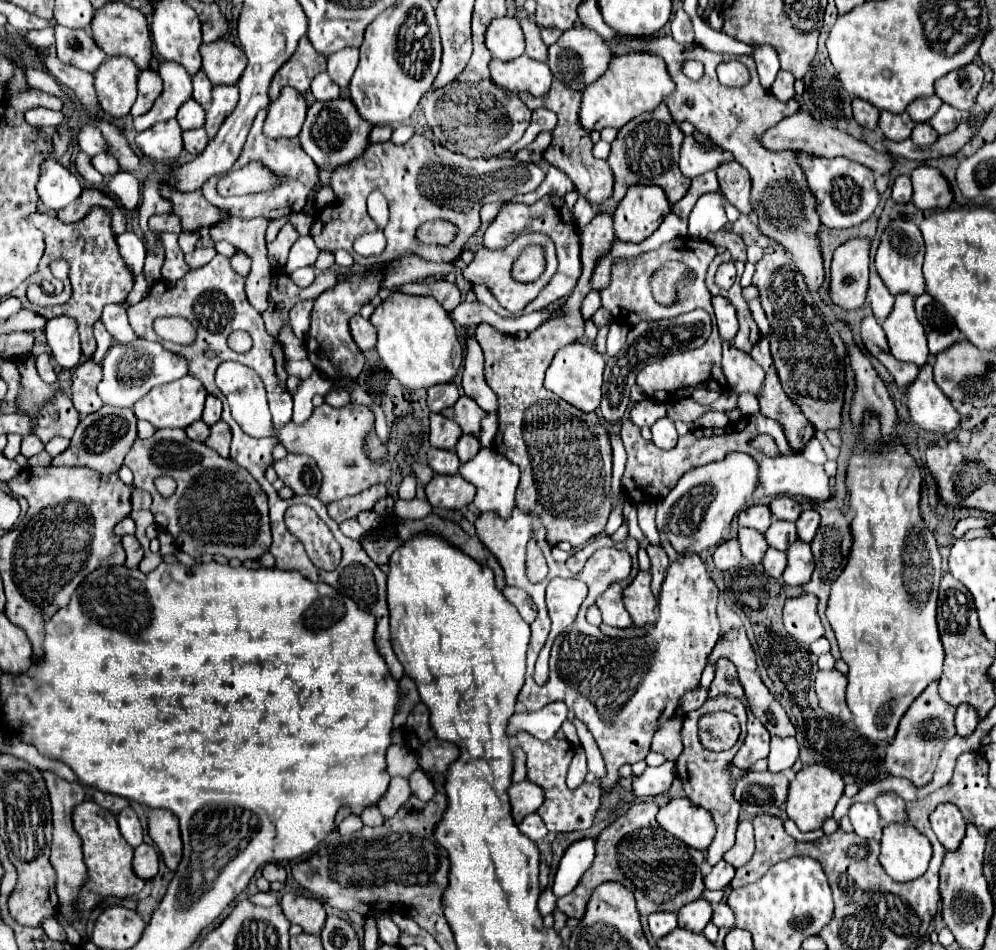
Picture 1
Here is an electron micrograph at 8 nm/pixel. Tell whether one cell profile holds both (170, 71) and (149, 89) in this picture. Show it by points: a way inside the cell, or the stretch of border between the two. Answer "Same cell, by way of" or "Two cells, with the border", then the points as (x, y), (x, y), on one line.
Two cells, with the border (134, 119), (149, 112), (155, 100), (160, 96), (162, 92), (162, 78), (159, 76), (159, 73)

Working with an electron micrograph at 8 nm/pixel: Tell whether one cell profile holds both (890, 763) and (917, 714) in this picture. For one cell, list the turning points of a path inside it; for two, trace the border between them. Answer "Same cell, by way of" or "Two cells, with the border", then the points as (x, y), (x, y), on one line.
Same cell, by way of (900, 738)

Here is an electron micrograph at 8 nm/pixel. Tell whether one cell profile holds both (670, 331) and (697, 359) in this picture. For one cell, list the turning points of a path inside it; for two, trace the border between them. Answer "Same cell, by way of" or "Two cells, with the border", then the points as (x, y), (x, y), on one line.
Two cells, with the border (636, 384), (637, 376), (645, 366), (657, 363), (667, 356), (675, 355), (676, 353), (700, 348), (709, 339), (712, 332)

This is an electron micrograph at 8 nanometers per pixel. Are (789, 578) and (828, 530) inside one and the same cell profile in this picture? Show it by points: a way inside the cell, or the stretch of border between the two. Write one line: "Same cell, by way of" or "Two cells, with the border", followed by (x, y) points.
Two cells, with the border (801, 586), (803, 586), (803, 584), (806, 584), (809, 580), (811, 580), (811, 576), (814, 572), (815, 561), (812, 555), (810, 543)

